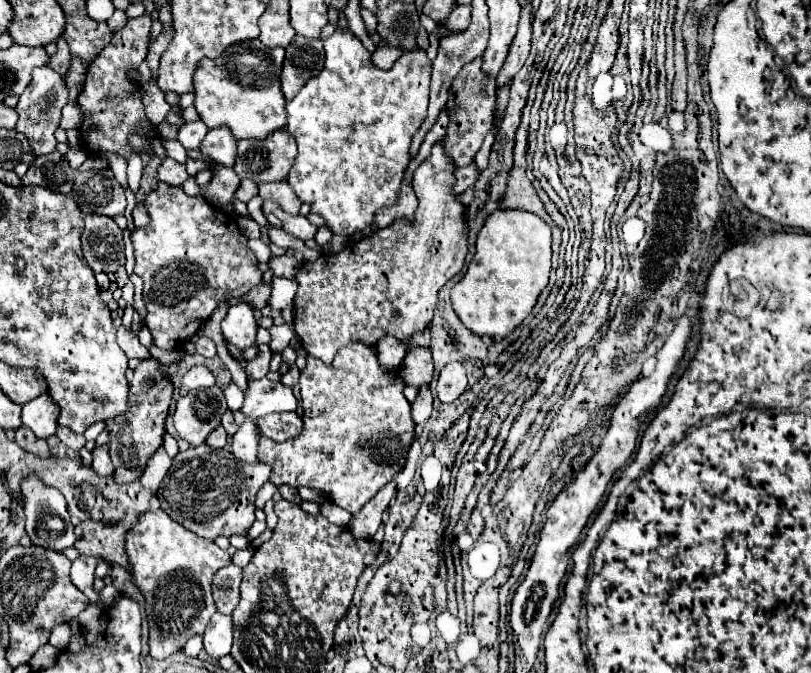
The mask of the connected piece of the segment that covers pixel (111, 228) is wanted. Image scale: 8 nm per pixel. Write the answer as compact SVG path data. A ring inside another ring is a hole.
M90 214L82 232L82 254L94 272L116 272L124 266L122 230L108 216Z

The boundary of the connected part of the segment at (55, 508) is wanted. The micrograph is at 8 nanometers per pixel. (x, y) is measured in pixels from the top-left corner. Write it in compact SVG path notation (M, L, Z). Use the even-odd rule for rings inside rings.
M28 474L20 482L20 488L22 488L22 510L26 514L26 532L32 538L32 544L48 548L48 550L56 550L56 552L72 546L76 542L76 536L74 536L74 526L70 522L70 514L66 510L66 500L64 500L62 492L52 486L46 486L36 474ZM54 516L64 522L64 530L48 524L48 520Z

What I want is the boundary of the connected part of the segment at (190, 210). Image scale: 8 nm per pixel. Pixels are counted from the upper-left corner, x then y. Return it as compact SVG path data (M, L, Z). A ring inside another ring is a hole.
M158 184L158 188L152 190L152 192L146 196L144 206L146 206L146 210L148 210L148 214L150 214L150 222L148 222L148 226L134 230L134 234L132 234L134 256L136 256L136 268L134 268L134 272L144 280L144 292L142 292L142 298L144 298L144 304L146 304L146 318L144 318L144 324L146 324L148 330L152 332L152 336L154 336L154 344L156 344L156 346L160 346L160 348L164 348L164 350L174 350L174 348L178 348L178 346L180 346L188 336L194 336L194 334L198 332L198 328L200 328L200 326L202 326L202 324L212 316L212 312L218 308L218 304L222 302L222 296L240 298L240 296L246 294L250 288L258 286L258 284L262 282L262 272L260 272L260 268L258 268L258 260L256 260L254 252L246 246L248 238L238 230L236 222L230 220L228 214L224 214L222 210L214 208L206 198L184 194L182 186Z

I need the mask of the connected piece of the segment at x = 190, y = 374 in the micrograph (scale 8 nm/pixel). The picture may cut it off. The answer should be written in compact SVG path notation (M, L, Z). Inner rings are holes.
M200 364L200 366L190 368L190 370L182 376L178 394L180 394L180 396L186 396L190 390L210 388L210 386L214 386L214 376L212 376L212 372L210 372L206 366Z

